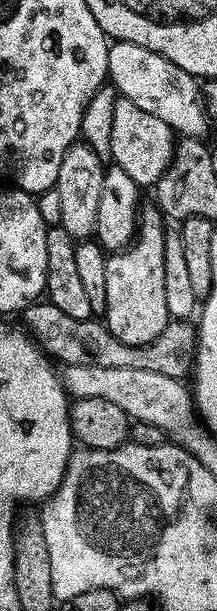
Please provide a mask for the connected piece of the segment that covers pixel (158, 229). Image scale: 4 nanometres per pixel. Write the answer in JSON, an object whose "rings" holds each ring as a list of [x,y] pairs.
{"rings":[[[143,207],[138,217],[138,235],[127,248],[108,259],[108,298],[104,323],[106,329],[125,344],[147,344],[164,330],[171,320],[166,297],[166,266],[168,240],[162,209]]]}

